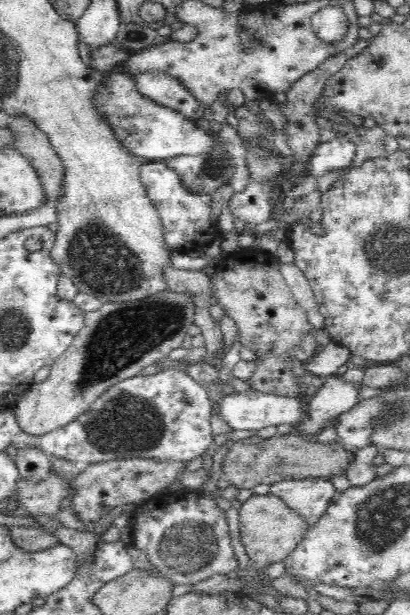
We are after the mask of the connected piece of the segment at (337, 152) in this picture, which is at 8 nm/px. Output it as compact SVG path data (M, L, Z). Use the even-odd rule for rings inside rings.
M339 137L329 143L319 143L310 158L308 174L318 178L351 166L357 156L356 149L353 143Z

